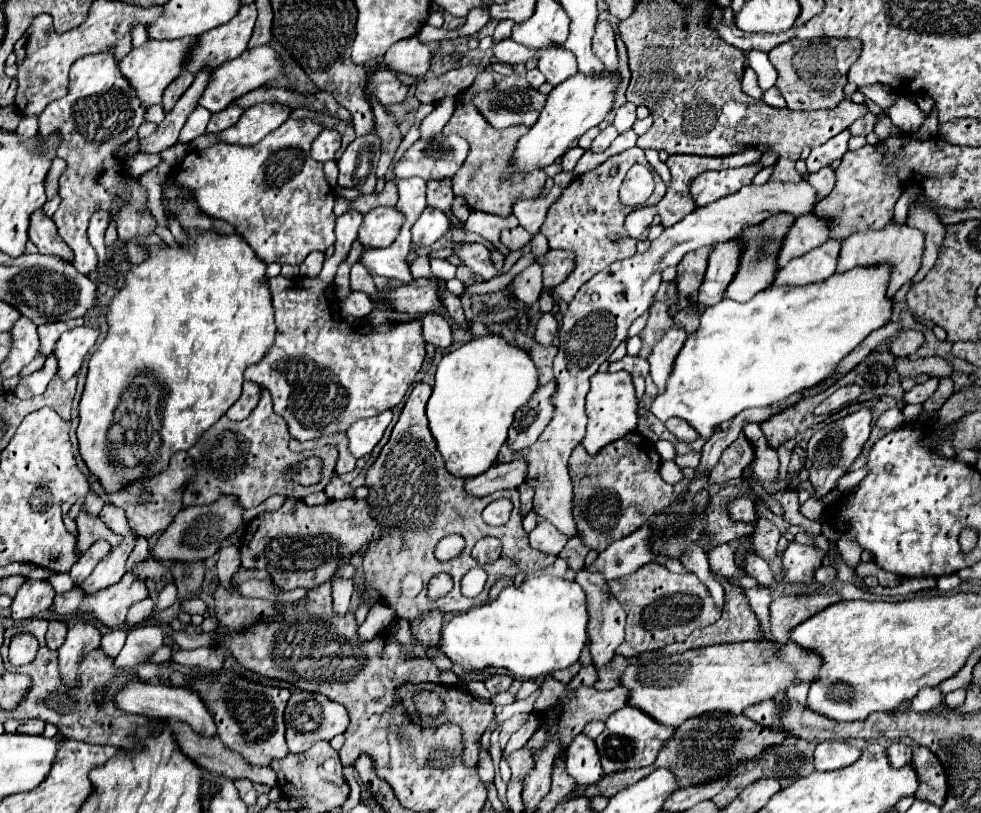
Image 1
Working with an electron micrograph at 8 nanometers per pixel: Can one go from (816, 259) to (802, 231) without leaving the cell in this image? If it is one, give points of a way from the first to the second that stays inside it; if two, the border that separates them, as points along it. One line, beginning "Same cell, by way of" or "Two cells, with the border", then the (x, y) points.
Two cells, with the border (778, 269), (784, 268), (791, 260), (804, 256), (807, 252), (818, 248), (828, 239)

